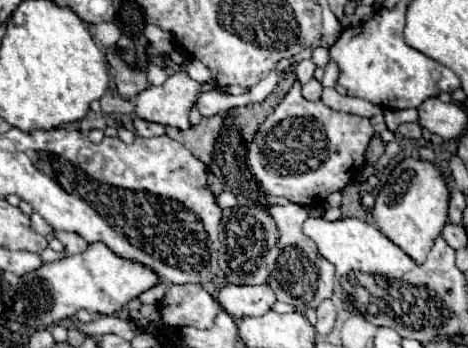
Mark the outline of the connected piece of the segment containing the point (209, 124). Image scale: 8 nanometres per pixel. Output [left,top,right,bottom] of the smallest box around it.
[167,115,223,163]

